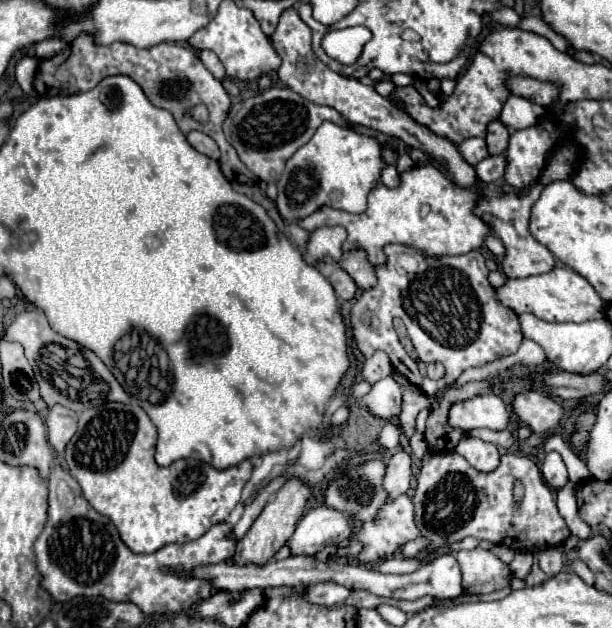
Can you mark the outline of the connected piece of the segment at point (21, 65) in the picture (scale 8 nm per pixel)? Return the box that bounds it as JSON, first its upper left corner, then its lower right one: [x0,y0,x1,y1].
[16,57,38,97]

